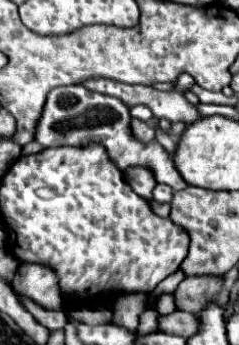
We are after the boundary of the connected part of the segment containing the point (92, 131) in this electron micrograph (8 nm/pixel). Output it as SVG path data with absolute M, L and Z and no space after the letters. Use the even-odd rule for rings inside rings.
M67 85L67 87L55 87L47 95L47 103L43 107L43 113L35 127L35 141L43 147L61 147L61 145L87 145L87 143L101 143L113 163L123 171L131 165L143 165L151 167L155 173L155 179L159 183L169 185L173 191L181 191L187 187L185 179L181 179L179 171L175 169L169 155L165 155L165 149L153 139L151 143L139 143L129 127L129 107L109 95L93 93L83 85Z

